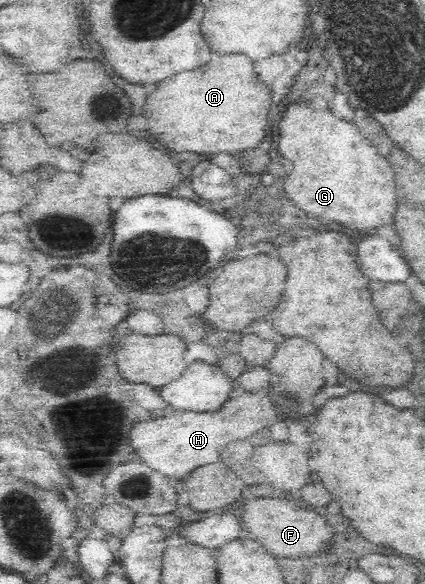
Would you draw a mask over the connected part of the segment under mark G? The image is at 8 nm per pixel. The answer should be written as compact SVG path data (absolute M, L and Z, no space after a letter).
M293 104L285 112L283 120L279 122L279 152L285 156L282 160L291 160L293 172L285 178L283 186L277 186L278 195L287 208L303 210L311 218L325 218L329 222L337 222L341 226L347 226L357 232L369 232L383 226L395 224L395 212L397 212L397 196L395 196L395 178L391 164L377 154L377 148L369 144L367 138L361 136L355 124L347 124L339 118L335 118L331 112L315 112L313 108Z

